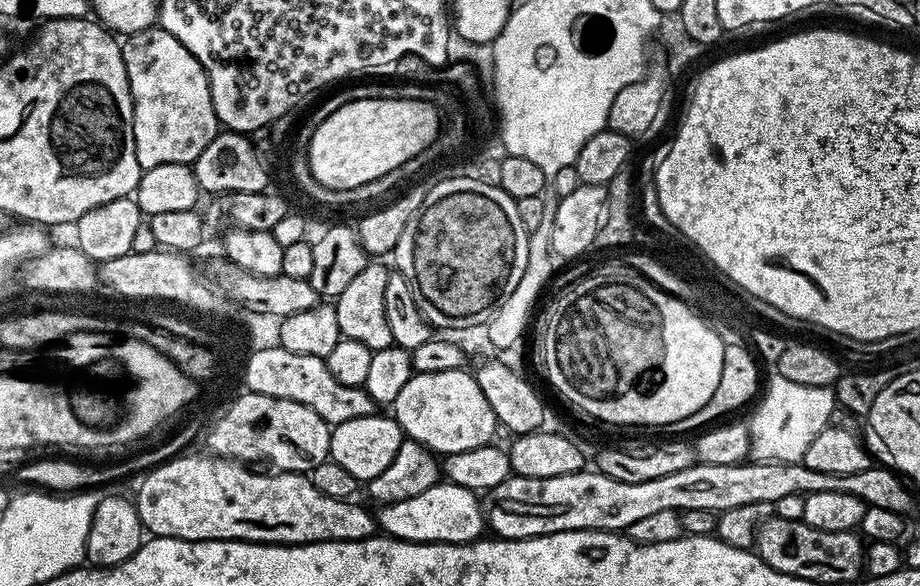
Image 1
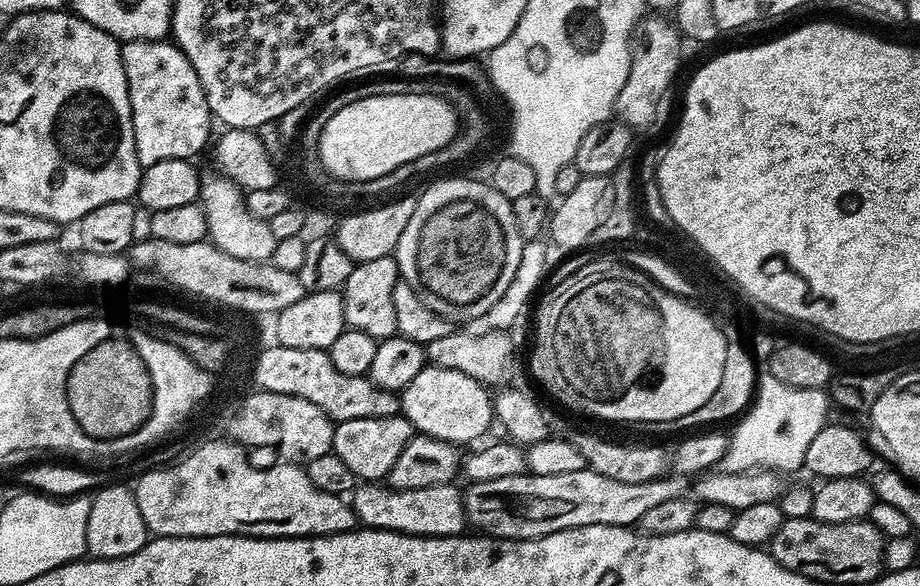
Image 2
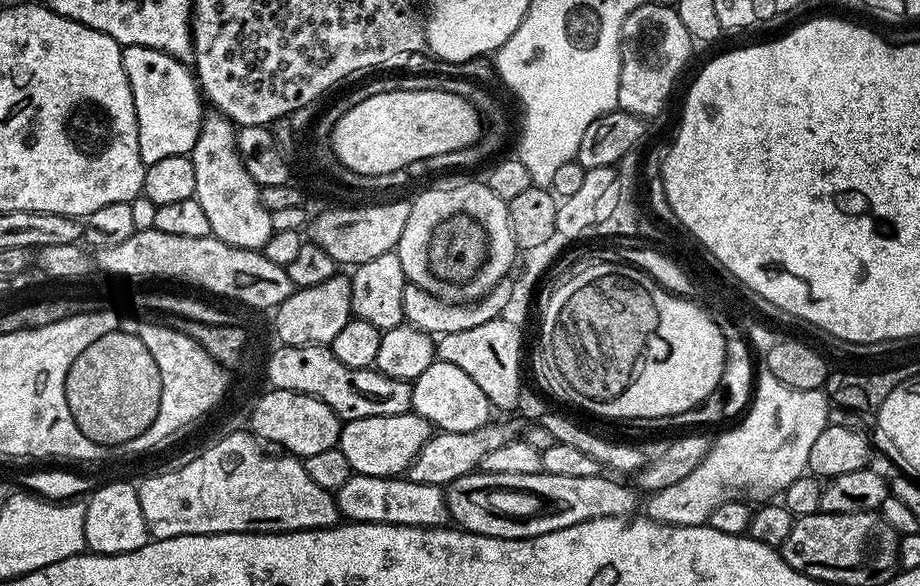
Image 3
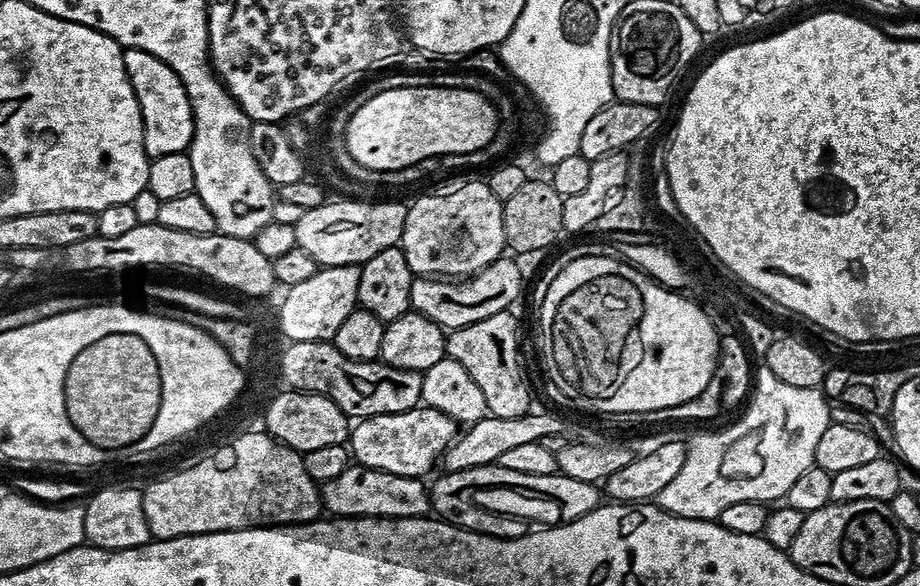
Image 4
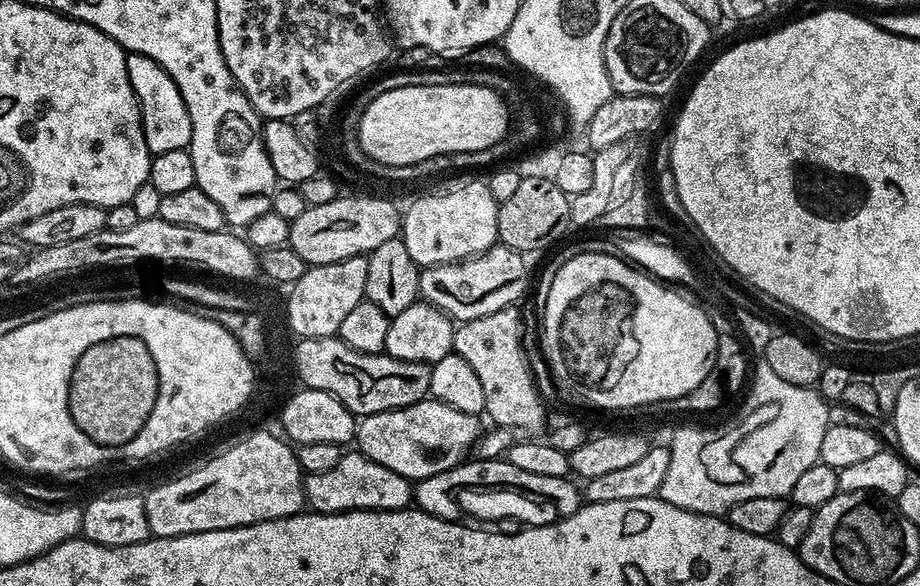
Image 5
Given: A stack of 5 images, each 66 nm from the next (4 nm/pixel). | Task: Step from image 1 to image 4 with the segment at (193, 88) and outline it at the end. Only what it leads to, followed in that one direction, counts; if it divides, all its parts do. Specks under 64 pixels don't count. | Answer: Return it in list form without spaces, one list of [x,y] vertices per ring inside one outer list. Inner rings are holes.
[[[137,48],[124,49],[124,69],[130,78],[132,92],[138,98],[138,106],[142,110],[146,154],[151,158],[185,151],[192,142],[194,118],[190,98],[178,74],[174,74],[174,70],[170,70],[170,66],[162,62],[162,58],[154,58],[154,54],[146,54],[146,50]]]

